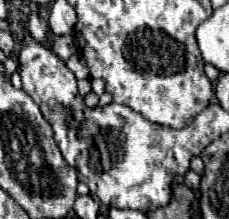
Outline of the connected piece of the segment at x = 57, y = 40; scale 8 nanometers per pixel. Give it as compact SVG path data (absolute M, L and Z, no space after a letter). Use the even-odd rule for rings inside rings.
M62 35L62 37L54 37L52 39L52 47L50 47L62 61L66 61L70 55L74 55L78 51L76 41L72 35Z

